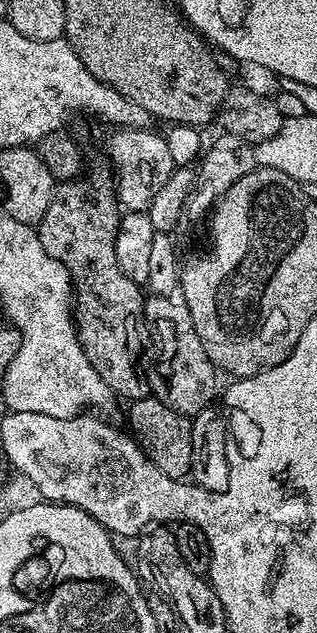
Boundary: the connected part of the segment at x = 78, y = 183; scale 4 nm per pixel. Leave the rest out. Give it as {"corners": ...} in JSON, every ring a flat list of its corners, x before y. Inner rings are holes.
{"corners":[[108,176,62,181,37,231,41,246,72,274,73,315,85,356,93,362,93,370,105,378,105,386,109,386,116,397,123,399,124,396,124,401,130,402,140,400,149,392,149,381,141,371,141,357,145,352,145,292,140,285,125,278,121,266,117,266,115,243,121,205,112,177]]}

